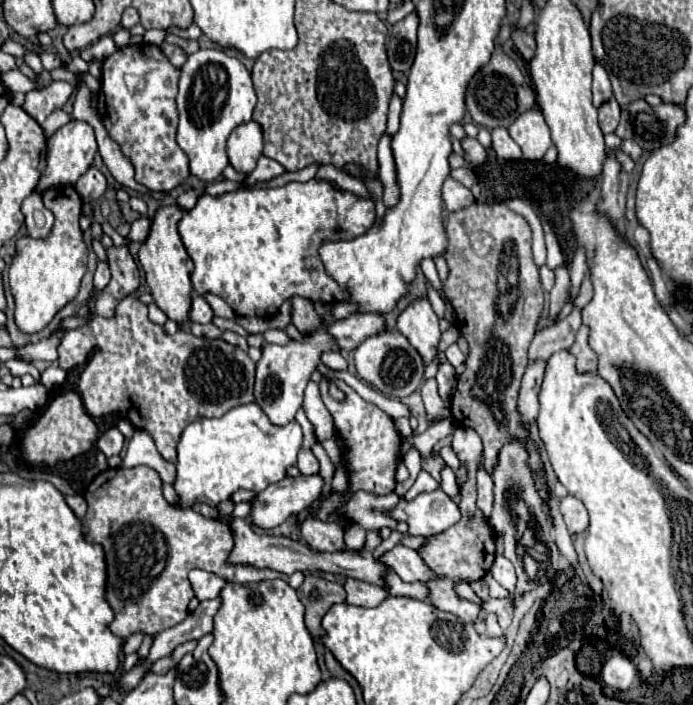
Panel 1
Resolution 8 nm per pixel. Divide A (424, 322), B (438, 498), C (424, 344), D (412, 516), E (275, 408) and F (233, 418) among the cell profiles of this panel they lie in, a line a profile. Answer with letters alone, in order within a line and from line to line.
A C
B D
E
F

